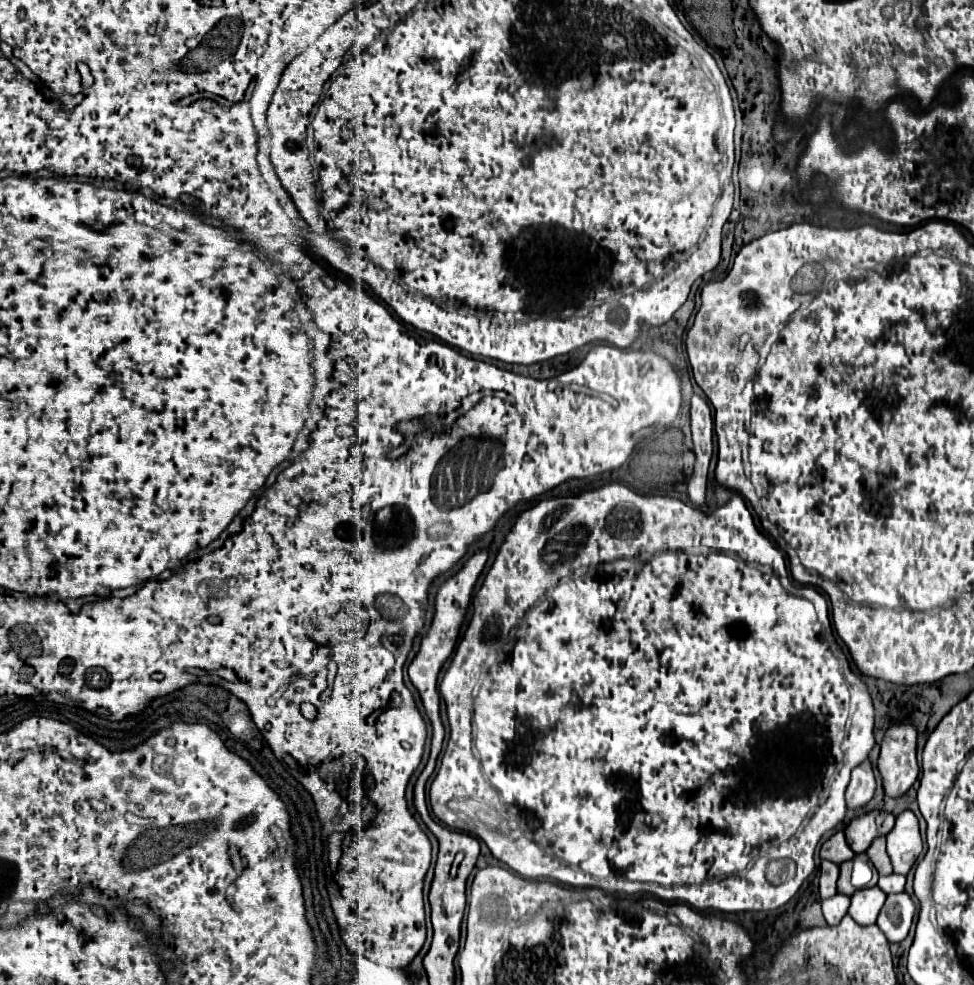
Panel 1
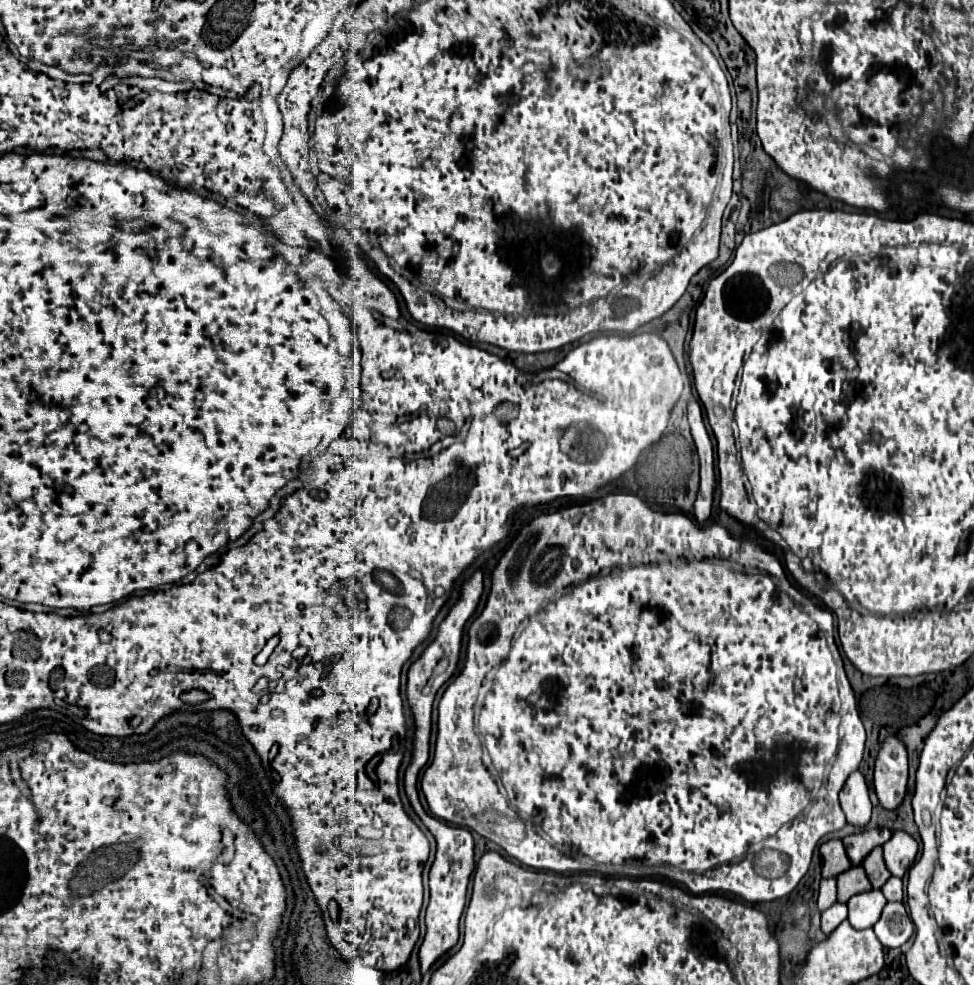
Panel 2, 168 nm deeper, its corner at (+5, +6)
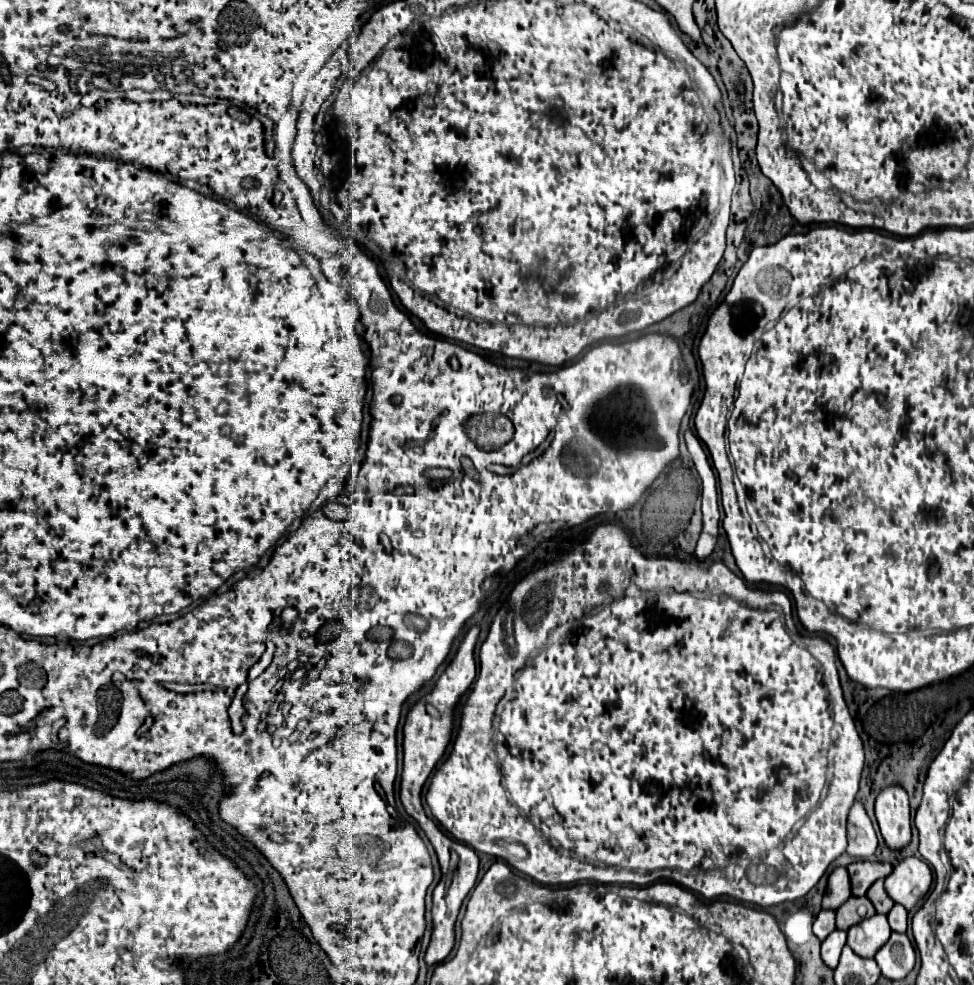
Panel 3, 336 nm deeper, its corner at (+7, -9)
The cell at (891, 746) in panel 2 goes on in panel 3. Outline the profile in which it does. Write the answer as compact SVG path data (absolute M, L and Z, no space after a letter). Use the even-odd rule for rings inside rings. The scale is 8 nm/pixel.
M886 786L876 798L876 820L886 844L900 850L910 842L910 808L908 794L902 786Z

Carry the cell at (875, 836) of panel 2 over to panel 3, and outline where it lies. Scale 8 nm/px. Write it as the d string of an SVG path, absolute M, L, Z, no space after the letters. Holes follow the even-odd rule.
M868 860L852 862L848 866L848 874L850 874L850 882L852 882L852 894L864 896L874 880L886 878L890 872L892 872L892 864L888 864L888 862L868 862Z

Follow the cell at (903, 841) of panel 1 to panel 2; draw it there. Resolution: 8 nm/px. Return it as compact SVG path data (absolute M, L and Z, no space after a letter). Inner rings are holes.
M896 831L892 839L884 845L884 861L888 871L894 877L904 877L906 871L914 865L918 853L918 843L906 833L906 831Z

